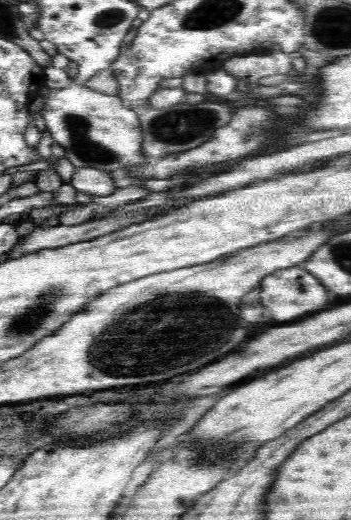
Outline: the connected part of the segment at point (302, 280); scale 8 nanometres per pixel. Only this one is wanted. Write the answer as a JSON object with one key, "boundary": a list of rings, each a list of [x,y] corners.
{"boundary":[[[299,264],[294,265],[291,269],[280,269],[265,276],[259,284],[258,292],[261,303],[273,315],[273,319],[277,319],[277,321],[289,321],[289,319],[297,319],[295,315],[319,311],[329,301],[327,289],[311,273],[301,269]]]}

